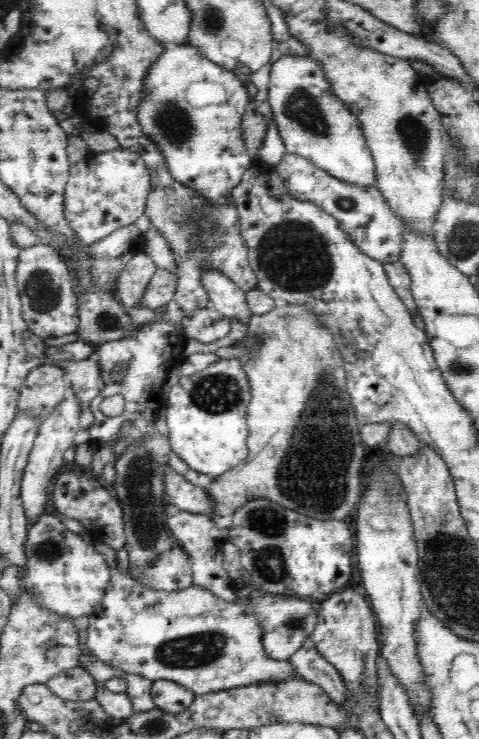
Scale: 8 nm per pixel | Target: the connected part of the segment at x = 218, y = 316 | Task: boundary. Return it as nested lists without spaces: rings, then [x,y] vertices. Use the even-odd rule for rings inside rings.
[[[207,307],[188,312],[182,319],[182,324],[187,339],[194,338],[204,344],[210,344],[228,336],[234,323],[214,308]]]

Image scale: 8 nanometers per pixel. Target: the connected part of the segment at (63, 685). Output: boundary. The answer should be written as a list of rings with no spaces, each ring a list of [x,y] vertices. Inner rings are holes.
[[[82,666],[59,672],[46,682],[46,687],[64,700],[85,701],[96,698],[98,685]]]

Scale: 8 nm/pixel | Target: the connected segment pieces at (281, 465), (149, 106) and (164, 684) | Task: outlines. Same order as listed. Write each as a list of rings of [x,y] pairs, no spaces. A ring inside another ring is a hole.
[[[278,303],[265,314],[252,315],[247,325],[247,336],[255,336],[260,342],[253,363],[250,362],[251,352],[244,350],[244,340],[216,350],[218,358],[236,358],[243,364],[251,399],[247,406],[248,456],[238,466],[215,477],[205,488],[213,500],[213,512],[220,516],[219,523],[227,530],[232,514],[240,506],[248,500],[265,498],[310,518],[344,521],[361,498],[360,470],[367,448],[361,442],[360,425],[347,389],[344,359],[334,335],[322,327],[320,319],[304,305]]]
[[[180,44],[165,46],[158,60],[152,64],[153,68],[147,74],[145,81],[145,91],[147,96],[141,101],[137,109],[138,124],[142,127],[144,135],[152,140],[160,153],[166,159],[170,175],[183,185],[188,185],[202,197],[205,202],[210,202],[213,206],[222,206],[226,203],[226,197],[231,194],[231,190],[242,180],[243,174],[252,166],[252,158],[248,154],[242,129],[242,119],[247,112],[249,96],[245,84],[236,76],[236,72],[231,72],[222,66],[208,60],[198,52],[196,47],[190,44]],[[194,82],[214,82],[216,86],[212,90],[222,88],[224,100],[218,104],[200,104],[196,106],[196,92],[192,94],[192,104],[188,102],[188,88]]]
[[[156,680],[151,689],[152,699],[162,711],[178,714],[197,698],[194,693],[170,680]]]

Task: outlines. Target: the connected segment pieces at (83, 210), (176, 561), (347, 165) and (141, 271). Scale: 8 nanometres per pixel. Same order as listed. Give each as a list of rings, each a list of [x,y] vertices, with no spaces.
[[[121,147],[102,153],[89,152],[71,167],[65,186],[66,221],[80,241],[89,246],[117,228],[134,224],[145,214],[150,187],[150,171],[138,153]]]
[[[176,545],[139,574],[137,570],[129,570],[132,579],[153,590],[165,592],[182,591],[192,586],[193,572],[191,562],[186,553]]]
[[[288,55],[269,64],[271,76],[269,78],[269,104],[273,113],[274,123],[287,153],[307,158],[318,168],[325,170],[338,180],[356,186],[372,186],[377,181],[376,165],[363,136],[357,113],[350,110],[336,94],[332,93],[330,82],[322,69],[322,65],[310,55]]]
[[[143,249],[136,253],[118,275],[114,298],[124,306],[139,308],[144,291],[156,269],[156,263]]]

